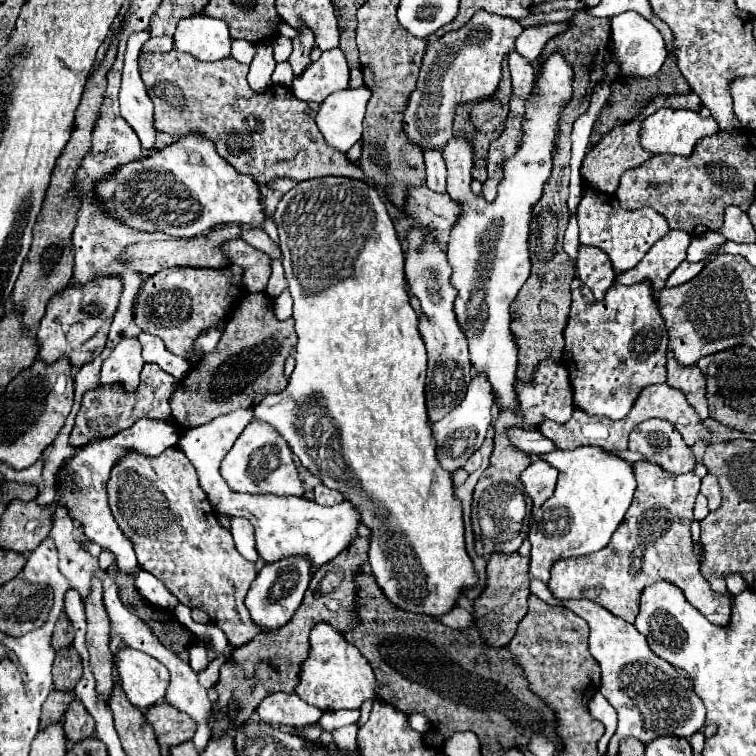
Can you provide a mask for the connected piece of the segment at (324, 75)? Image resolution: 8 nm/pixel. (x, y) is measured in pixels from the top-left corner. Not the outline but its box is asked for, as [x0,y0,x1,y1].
[292,50,350,104]

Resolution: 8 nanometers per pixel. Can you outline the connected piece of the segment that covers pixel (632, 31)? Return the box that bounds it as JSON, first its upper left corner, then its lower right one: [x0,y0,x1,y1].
[612,12,668,78]

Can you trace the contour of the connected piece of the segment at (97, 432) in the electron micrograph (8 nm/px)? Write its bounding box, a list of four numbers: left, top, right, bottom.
[70,364,178,448]

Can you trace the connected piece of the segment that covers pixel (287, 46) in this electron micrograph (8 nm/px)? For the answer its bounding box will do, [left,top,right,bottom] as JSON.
[272,36,292,62]

